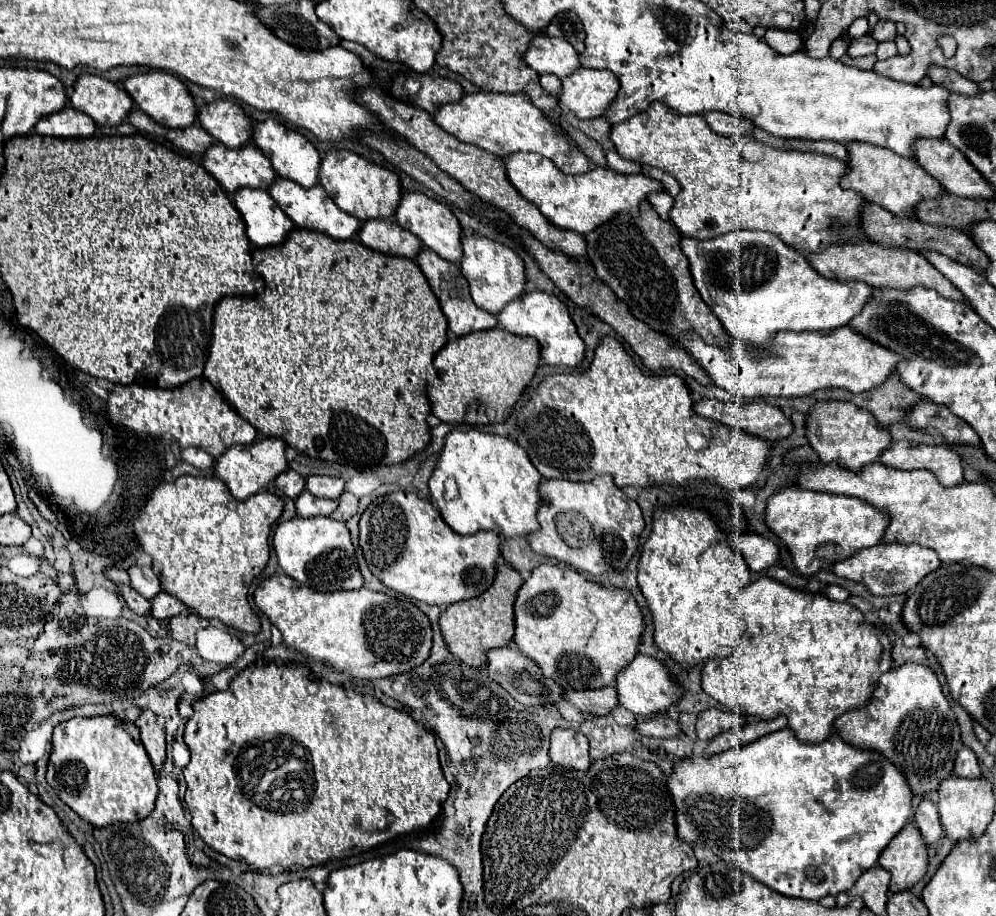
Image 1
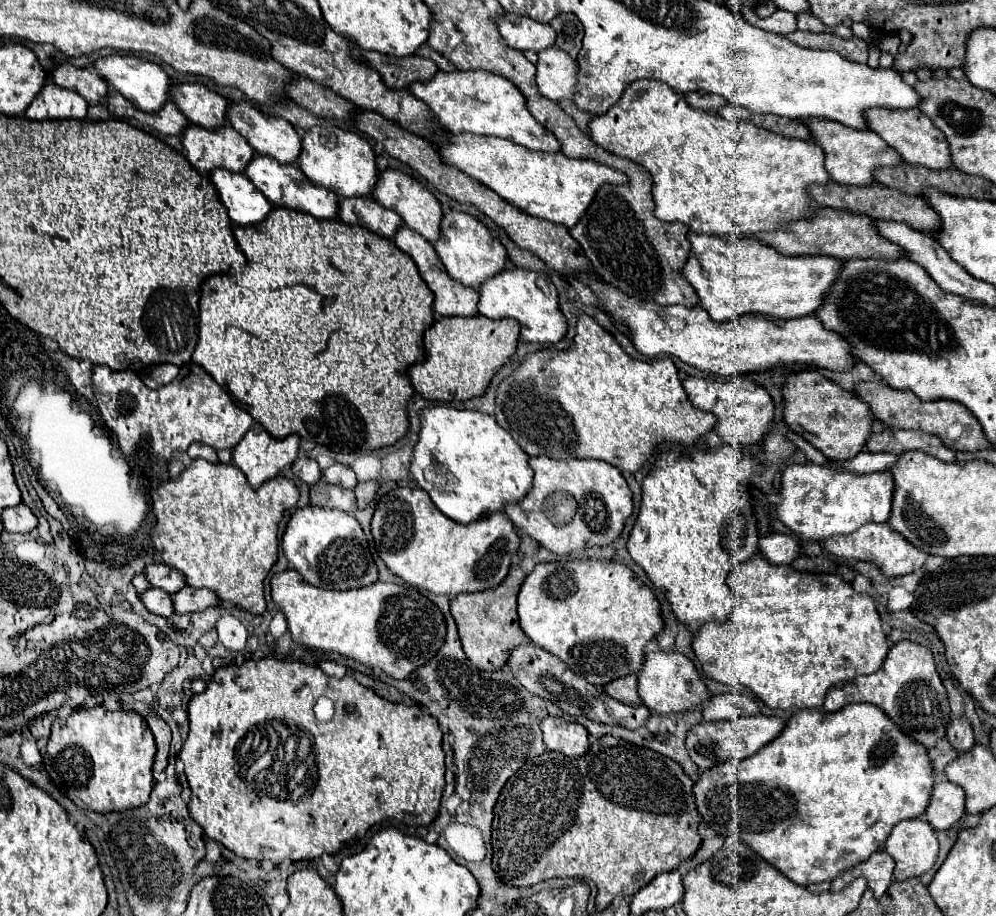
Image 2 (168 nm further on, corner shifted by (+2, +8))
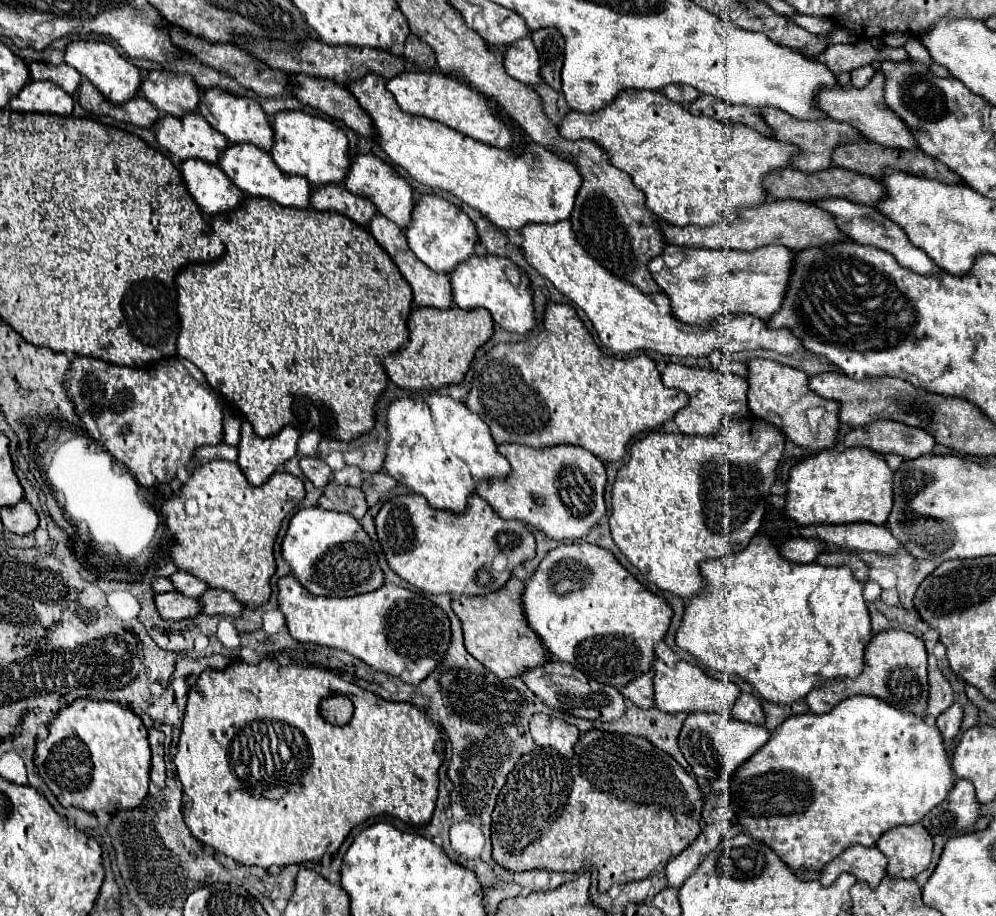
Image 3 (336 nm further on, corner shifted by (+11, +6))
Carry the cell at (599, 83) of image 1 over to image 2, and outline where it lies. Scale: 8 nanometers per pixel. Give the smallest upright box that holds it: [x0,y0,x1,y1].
[535,47,579,101]

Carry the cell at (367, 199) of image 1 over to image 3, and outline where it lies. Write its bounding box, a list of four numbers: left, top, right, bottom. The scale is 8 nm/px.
[270,111,352,187]

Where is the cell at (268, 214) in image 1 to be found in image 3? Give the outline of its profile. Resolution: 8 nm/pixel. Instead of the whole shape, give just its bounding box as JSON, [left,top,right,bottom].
[180,159,244,215]

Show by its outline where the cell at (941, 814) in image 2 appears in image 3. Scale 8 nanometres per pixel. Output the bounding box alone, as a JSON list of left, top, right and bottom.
[922,779,980,835]

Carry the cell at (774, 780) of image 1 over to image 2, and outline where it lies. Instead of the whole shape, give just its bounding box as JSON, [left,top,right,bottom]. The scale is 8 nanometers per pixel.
[693,703,935,885]

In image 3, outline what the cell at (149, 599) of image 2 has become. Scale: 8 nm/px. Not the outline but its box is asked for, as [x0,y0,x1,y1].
[154,593,200,619]

